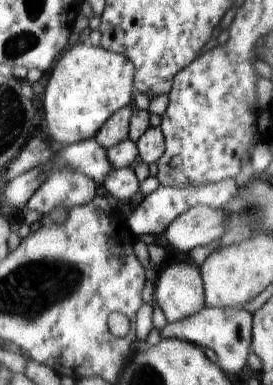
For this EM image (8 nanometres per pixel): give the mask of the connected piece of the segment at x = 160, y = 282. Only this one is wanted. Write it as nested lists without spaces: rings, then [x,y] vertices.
[[[170,261],[157,274],[154,282],[154,306],[162,309],[168,323],[196,315],[205,307],[205,290],[199,268],[190,262]]]

